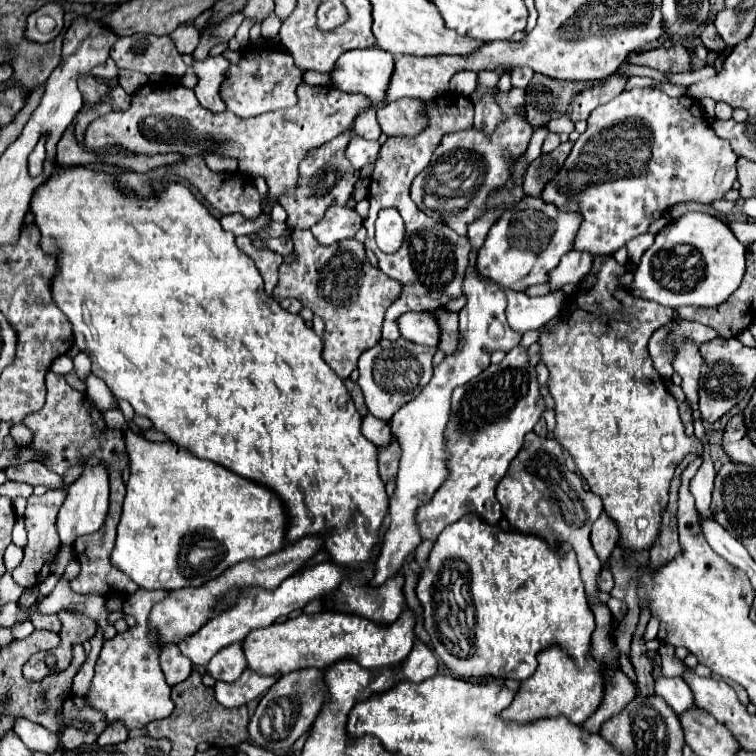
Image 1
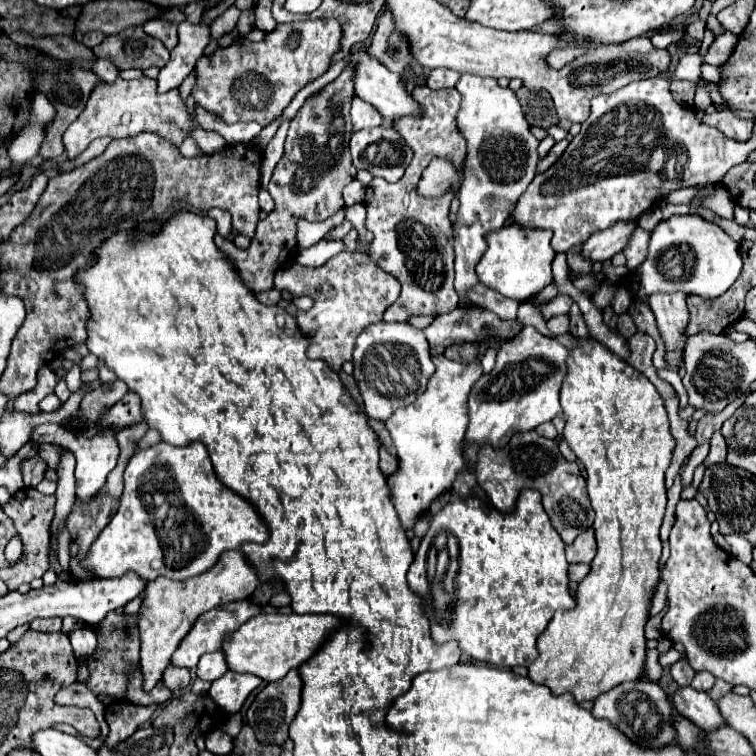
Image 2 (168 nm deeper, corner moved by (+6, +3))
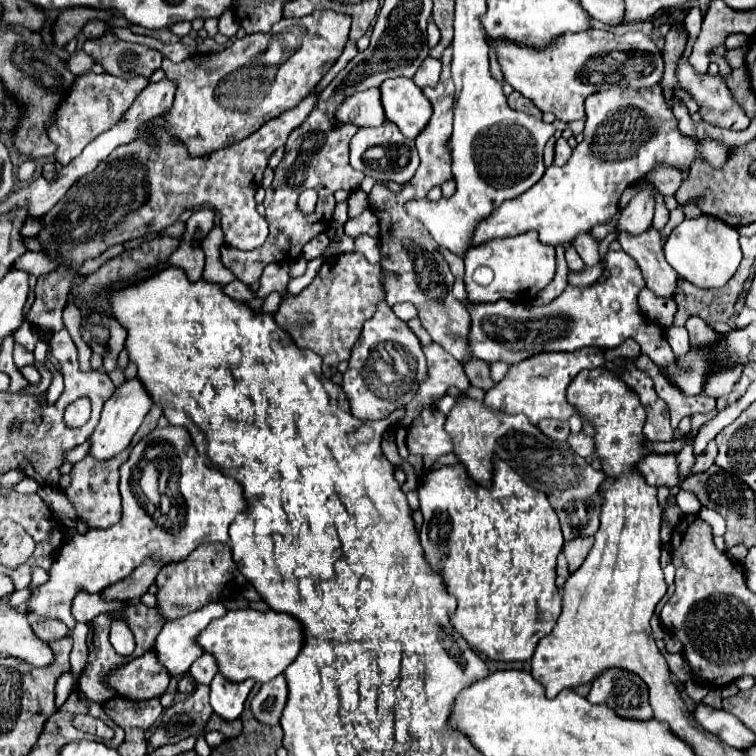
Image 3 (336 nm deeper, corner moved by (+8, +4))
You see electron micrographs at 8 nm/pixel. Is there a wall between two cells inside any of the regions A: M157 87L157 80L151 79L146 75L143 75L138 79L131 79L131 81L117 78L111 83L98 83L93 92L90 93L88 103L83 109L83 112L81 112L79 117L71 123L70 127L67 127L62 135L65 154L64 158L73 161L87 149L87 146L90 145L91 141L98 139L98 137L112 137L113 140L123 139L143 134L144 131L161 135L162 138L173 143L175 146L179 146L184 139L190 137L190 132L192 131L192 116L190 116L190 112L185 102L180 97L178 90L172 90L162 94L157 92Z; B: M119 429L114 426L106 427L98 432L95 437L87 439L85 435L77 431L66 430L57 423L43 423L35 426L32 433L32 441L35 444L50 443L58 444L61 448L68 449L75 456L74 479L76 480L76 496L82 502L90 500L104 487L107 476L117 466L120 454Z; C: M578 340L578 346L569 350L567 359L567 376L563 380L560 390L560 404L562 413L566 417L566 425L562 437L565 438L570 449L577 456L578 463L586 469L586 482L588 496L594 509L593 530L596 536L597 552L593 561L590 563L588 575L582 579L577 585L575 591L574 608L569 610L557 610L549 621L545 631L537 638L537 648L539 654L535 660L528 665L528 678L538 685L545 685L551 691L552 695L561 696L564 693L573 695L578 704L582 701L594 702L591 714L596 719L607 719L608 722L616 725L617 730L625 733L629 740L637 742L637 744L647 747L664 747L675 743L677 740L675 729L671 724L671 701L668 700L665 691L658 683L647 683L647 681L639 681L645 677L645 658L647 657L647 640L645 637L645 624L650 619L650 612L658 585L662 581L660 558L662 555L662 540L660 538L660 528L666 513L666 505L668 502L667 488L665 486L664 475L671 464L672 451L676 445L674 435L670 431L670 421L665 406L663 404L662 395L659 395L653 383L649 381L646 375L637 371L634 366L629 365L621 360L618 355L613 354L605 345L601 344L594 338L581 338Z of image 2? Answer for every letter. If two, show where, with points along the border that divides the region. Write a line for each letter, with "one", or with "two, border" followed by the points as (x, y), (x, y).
A: one
B: one
C: two, border (638, 681), (624, 680), (599, 694), (594, 701)

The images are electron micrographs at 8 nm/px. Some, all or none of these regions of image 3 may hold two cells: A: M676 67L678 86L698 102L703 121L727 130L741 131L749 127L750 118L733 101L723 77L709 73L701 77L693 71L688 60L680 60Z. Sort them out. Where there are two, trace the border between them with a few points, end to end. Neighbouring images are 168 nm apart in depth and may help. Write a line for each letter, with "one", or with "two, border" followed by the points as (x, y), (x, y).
A: one

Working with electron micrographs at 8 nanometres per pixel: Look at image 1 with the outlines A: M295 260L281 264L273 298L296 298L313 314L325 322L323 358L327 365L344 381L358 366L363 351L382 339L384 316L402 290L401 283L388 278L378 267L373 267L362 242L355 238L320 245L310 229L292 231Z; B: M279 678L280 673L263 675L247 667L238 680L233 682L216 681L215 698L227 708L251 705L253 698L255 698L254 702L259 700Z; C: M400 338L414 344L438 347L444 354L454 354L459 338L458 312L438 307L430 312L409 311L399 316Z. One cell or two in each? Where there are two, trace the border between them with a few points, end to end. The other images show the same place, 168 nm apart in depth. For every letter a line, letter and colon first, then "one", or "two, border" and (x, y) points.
A: one
B: one
C: two, border (430, 312), (438, 326), (438, 346)

